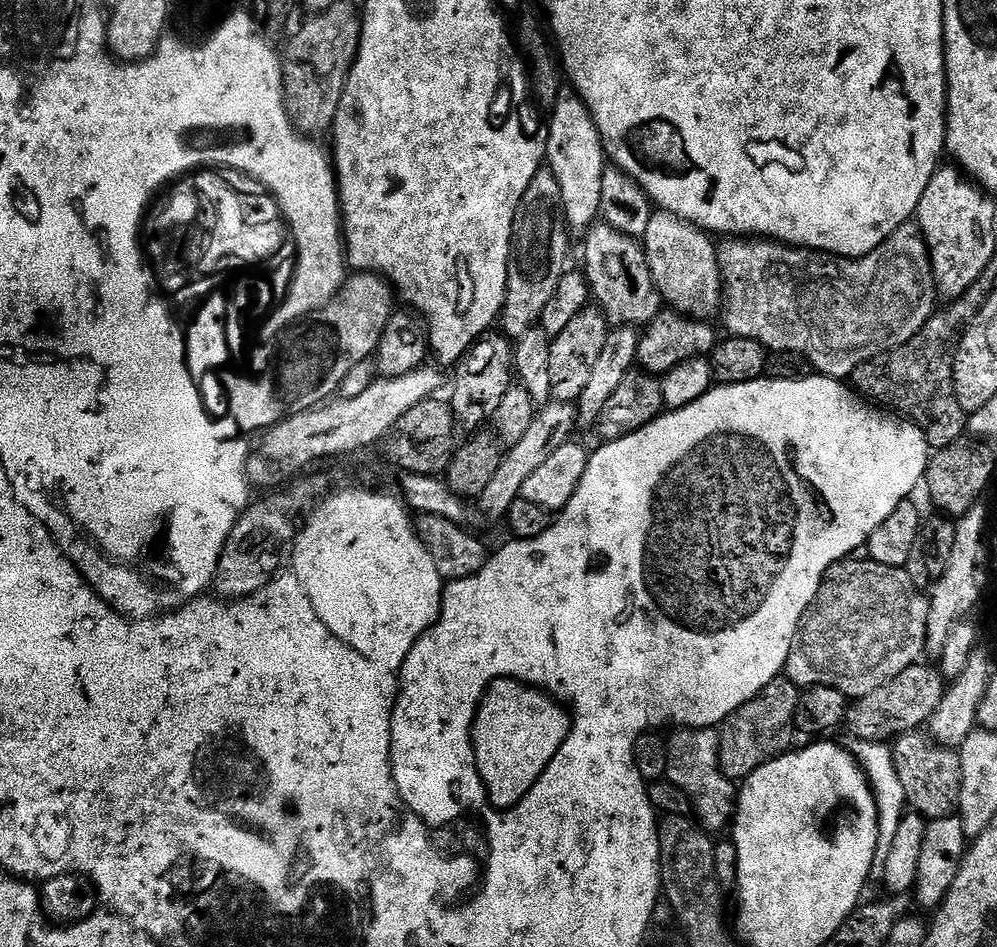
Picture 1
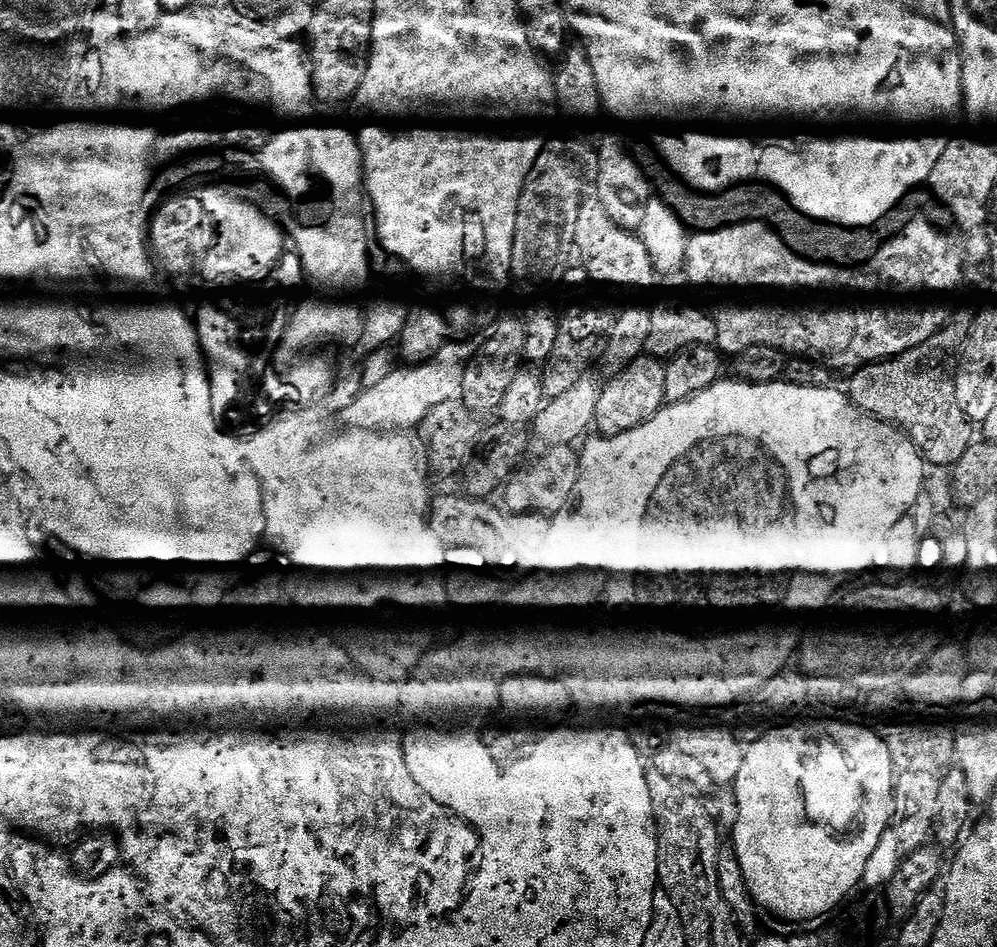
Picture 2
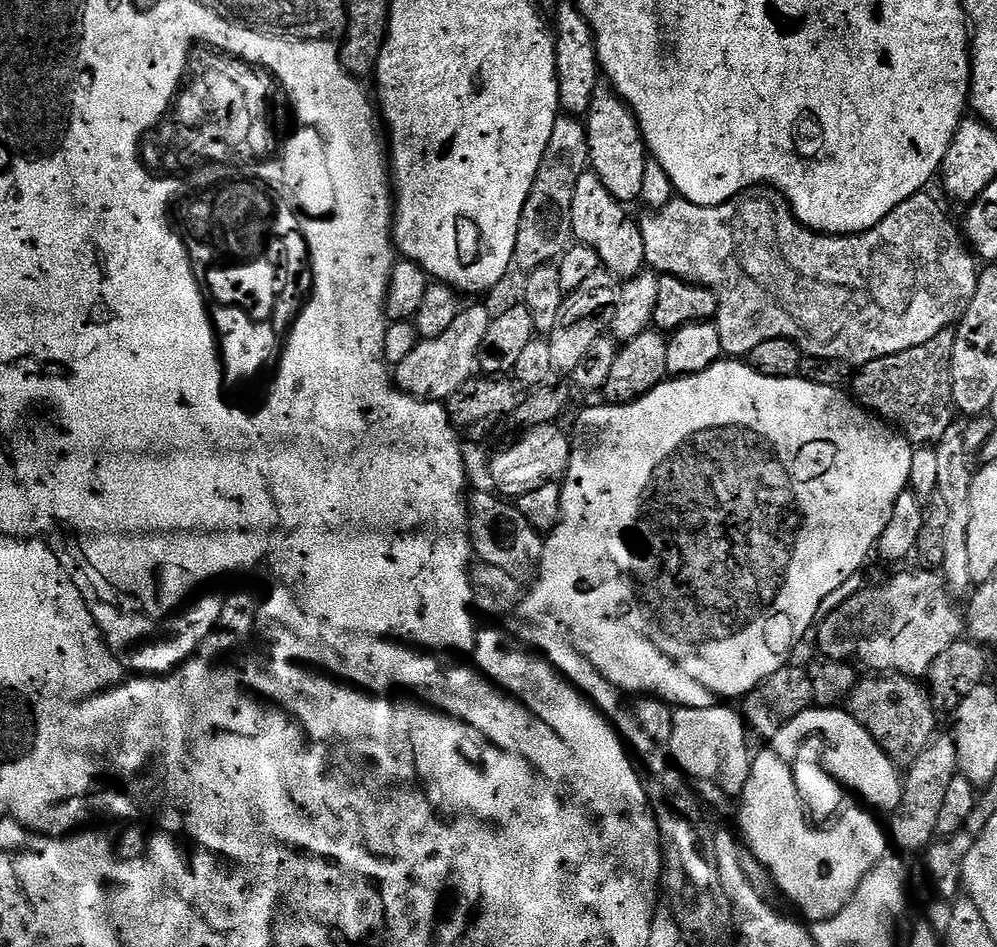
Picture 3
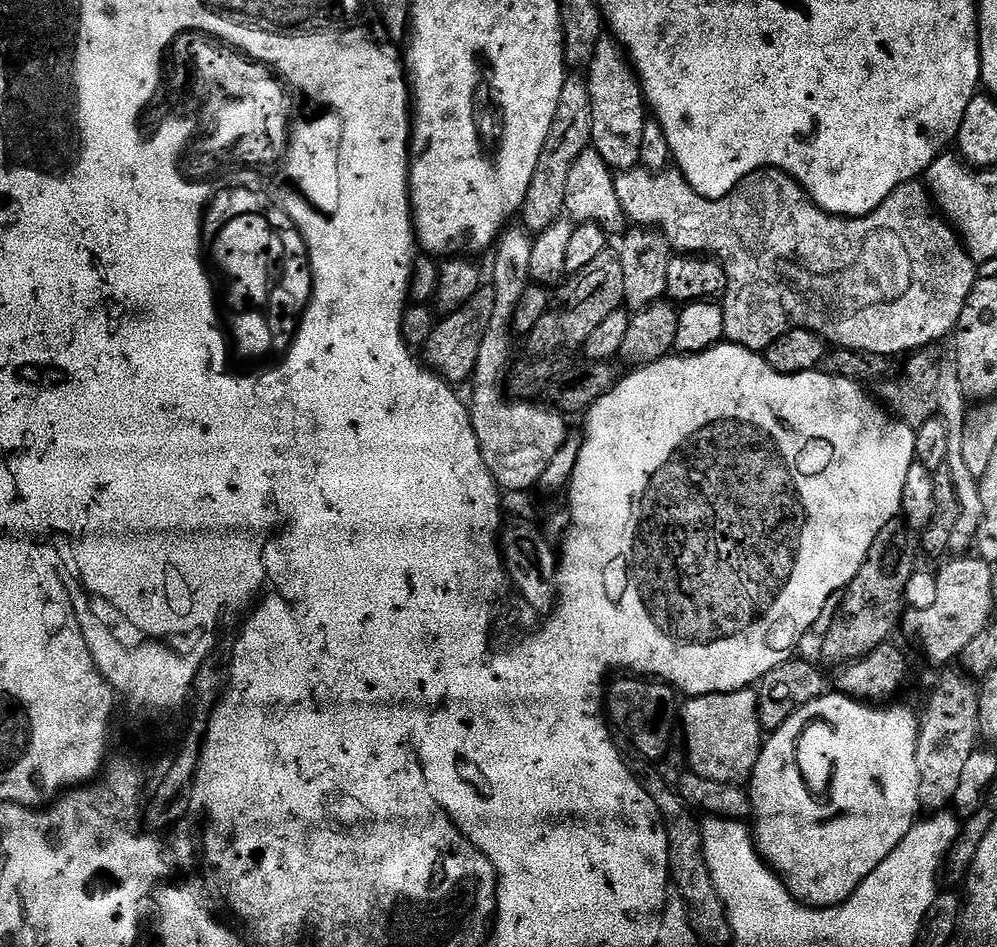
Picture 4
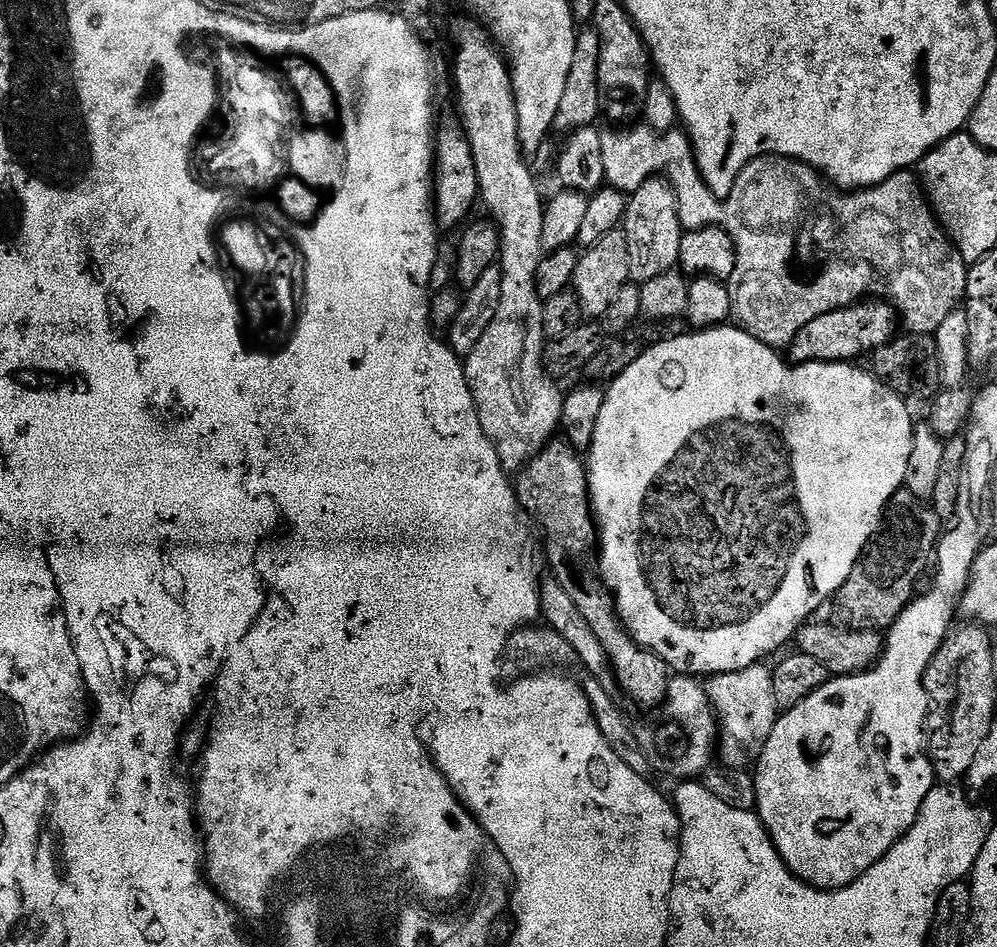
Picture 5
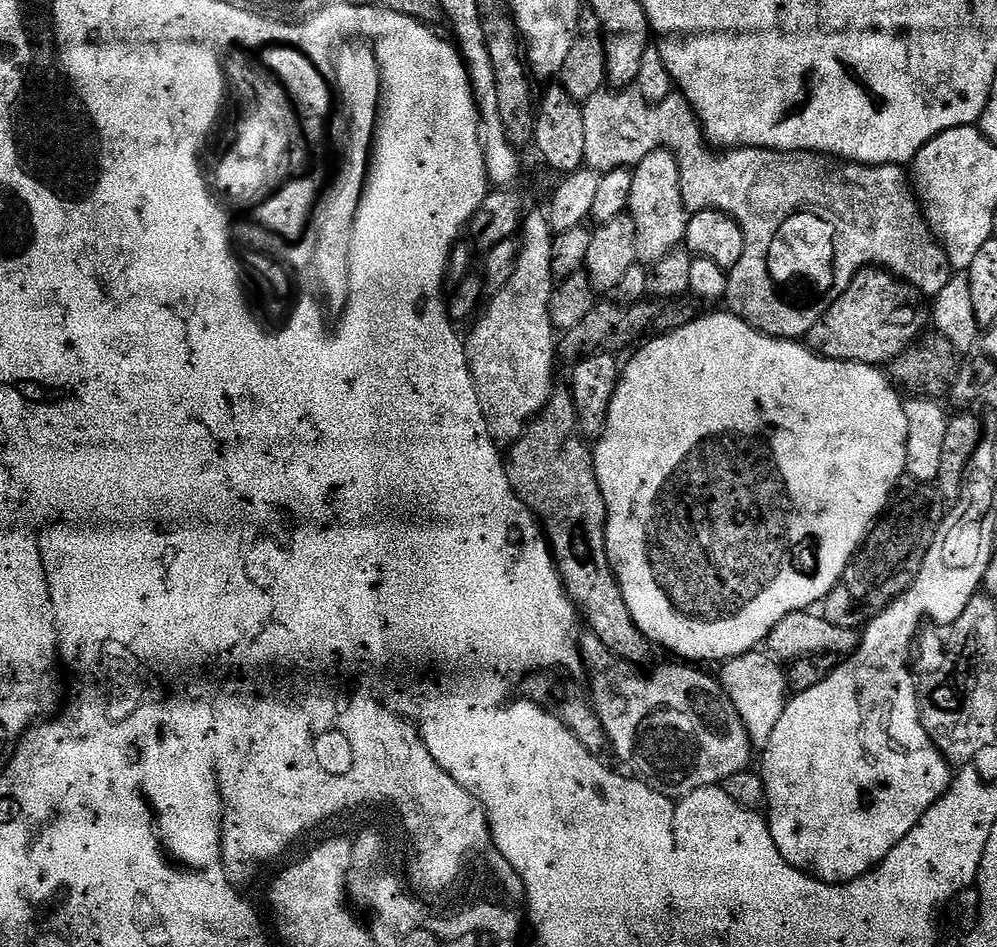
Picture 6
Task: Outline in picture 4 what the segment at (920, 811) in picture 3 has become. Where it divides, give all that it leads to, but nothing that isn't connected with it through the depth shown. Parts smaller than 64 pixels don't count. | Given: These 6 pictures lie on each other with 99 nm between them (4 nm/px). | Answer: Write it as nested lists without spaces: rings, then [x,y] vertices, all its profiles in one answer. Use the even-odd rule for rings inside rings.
[[[948,672],[937,682],[924,716],[922,712],[916,753],[920,775],[920,807],[928,814],[947,809],[952,804],[954,794],[958,794],[962,769],[970,754],[978,751],[976,740],[981,739],[980,689],[975,679],[960,672]]]

